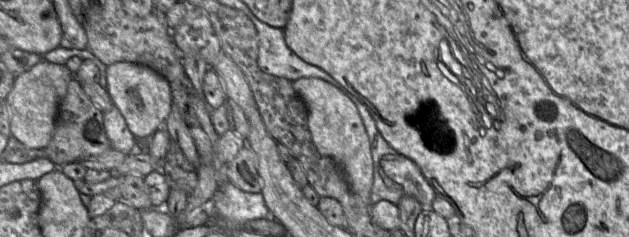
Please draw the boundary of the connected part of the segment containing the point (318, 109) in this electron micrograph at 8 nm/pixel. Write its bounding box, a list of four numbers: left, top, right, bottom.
[292,77,373,204]

